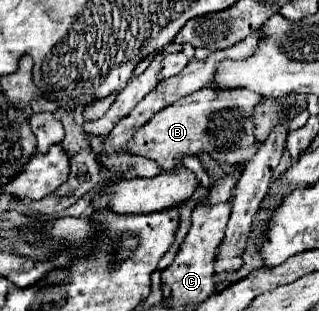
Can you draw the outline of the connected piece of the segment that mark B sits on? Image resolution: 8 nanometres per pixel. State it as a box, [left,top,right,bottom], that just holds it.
[125,86,263,170]

